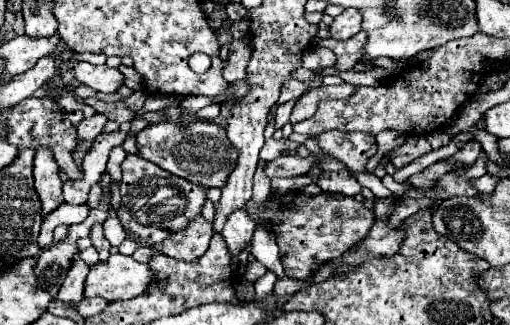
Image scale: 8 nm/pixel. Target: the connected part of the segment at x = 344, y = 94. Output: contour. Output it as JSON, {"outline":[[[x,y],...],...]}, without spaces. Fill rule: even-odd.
{"outline":[[[340,84],[335,86],[318,86],[318,88],[312,88],[308,92],[304,92],[294,110],[292,110],[292,124],[296,122],[302,122],[306,118],[310,118],[314,112],[316,112],[316,104],[320,104],[320,100],[326,100],[326,98],[350,98],[352,92],[356,92],[358,86],[354,84]]]}

